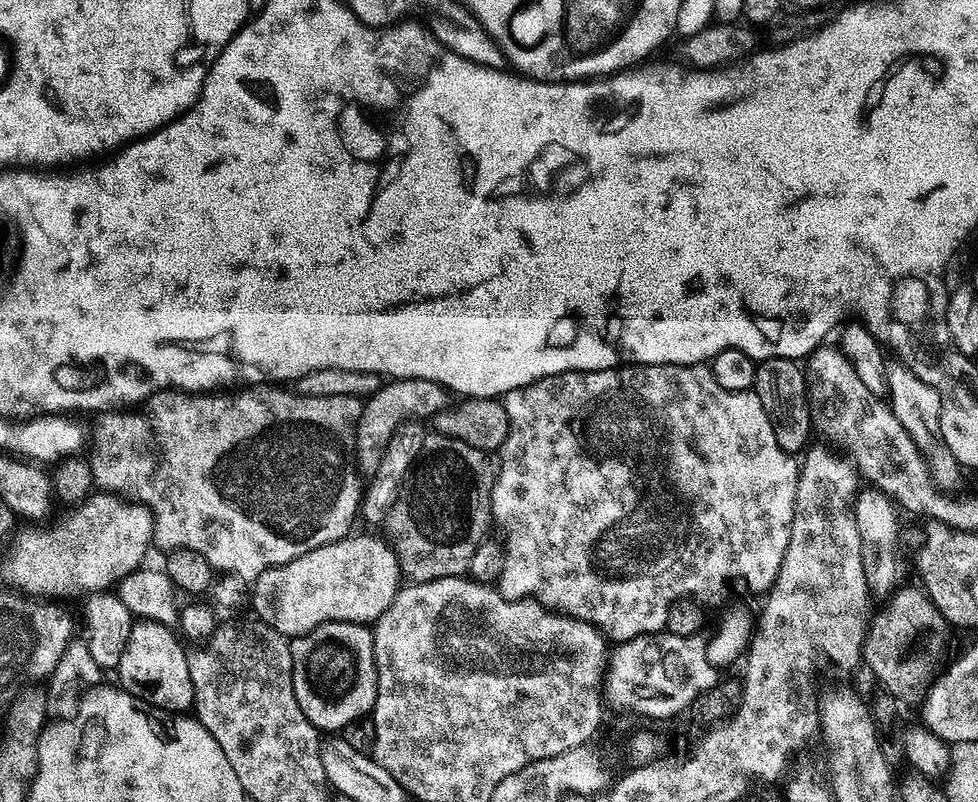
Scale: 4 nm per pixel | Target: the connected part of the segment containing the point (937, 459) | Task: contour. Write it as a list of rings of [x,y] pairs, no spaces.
[[[889,363],[886,380],[889,382],[887,399],[890,401],[894,418],[898,418],[898,422],[902,422],[906,434],[910,434],[910,438],[914,440],[914,446],[918,446],[928,467],[932,483],[941,493],[955,493],[955,488],[960,484],[962,465],[958,462],[958,458],[954,458],[954,454],[950,454],[950,446],[946,446],[946,438],[942,438],[944,397],[941,396],[935,383],[929,382],[925,377],[915,376],[907,363]]]

